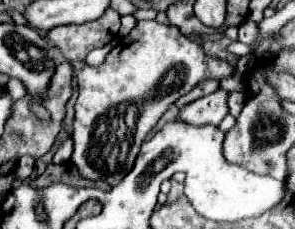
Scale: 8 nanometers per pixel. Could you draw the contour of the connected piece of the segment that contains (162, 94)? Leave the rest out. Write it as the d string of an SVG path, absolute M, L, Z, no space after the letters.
M156 20L138 22L132 32L112 48L100 66L84 66L78 74L78 100L74 106L76 118L72 134L74 152L70 158L72 164L78 168L82 178L104 180L110 186L116 186L128 174L128 170L132 170L146 134L156 126L172 102L188 94L204 78L226 78L232 74L234 70L228 62L206 56L202 46L182 36L176 26L158 24Z

